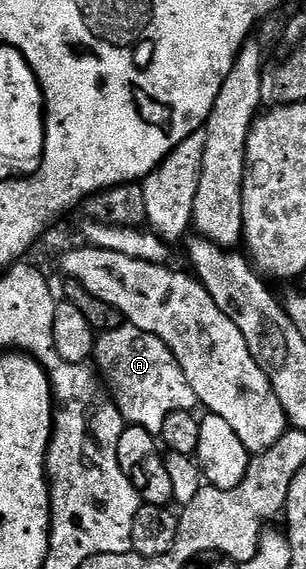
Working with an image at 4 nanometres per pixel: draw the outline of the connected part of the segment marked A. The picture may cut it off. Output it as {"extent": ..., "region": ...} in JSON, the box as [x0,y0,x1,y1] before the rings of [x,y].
{"extent":[94,323,197,435],"region":[[[125,323],[114,331],[100,333],[96,338],[94,365],[129,426],[137,425],[148,433],[159,435],[162,423],[166,423],[166,415],[197,408],[194,391],[175,355],[162,339],[138,327]]]}

